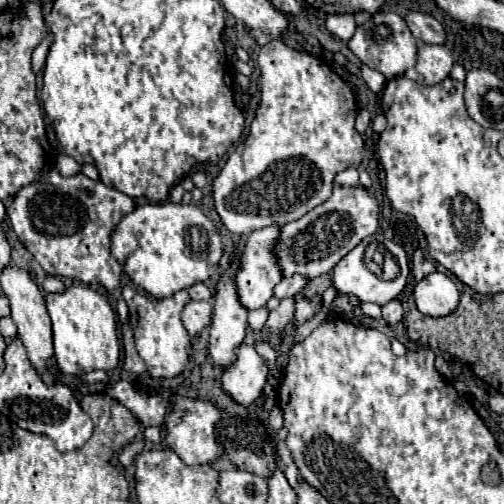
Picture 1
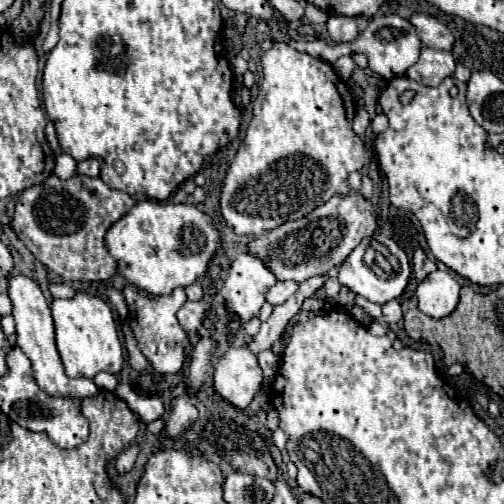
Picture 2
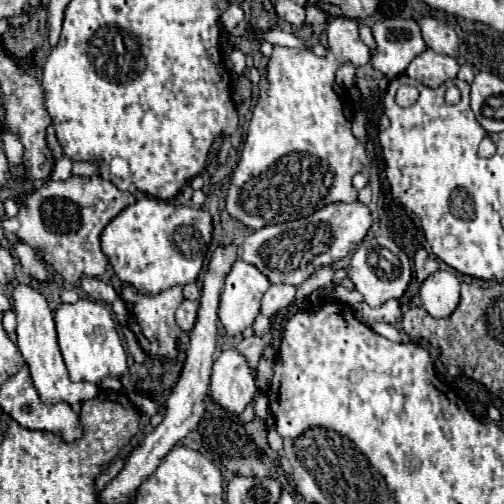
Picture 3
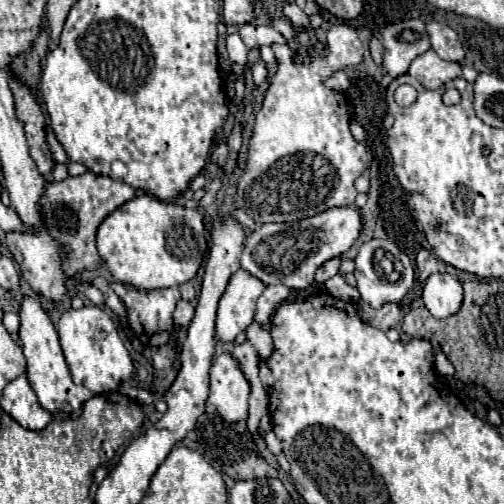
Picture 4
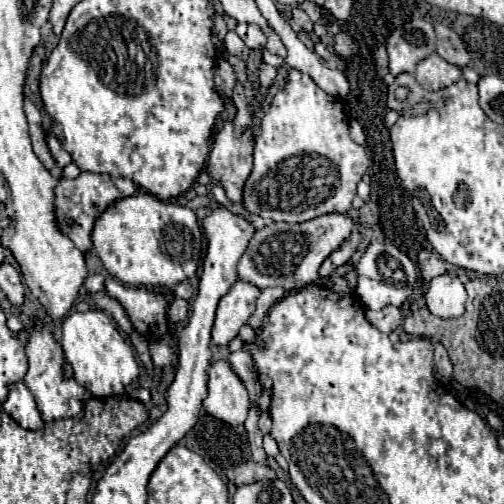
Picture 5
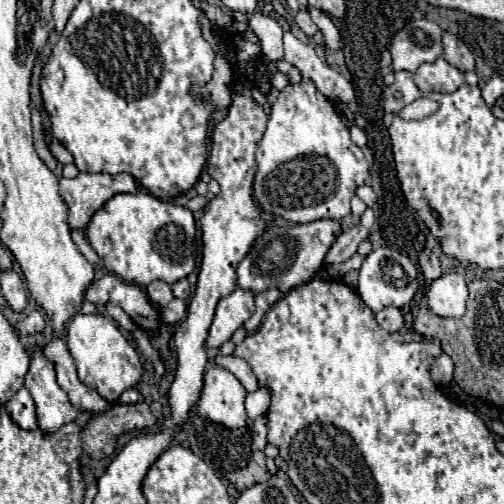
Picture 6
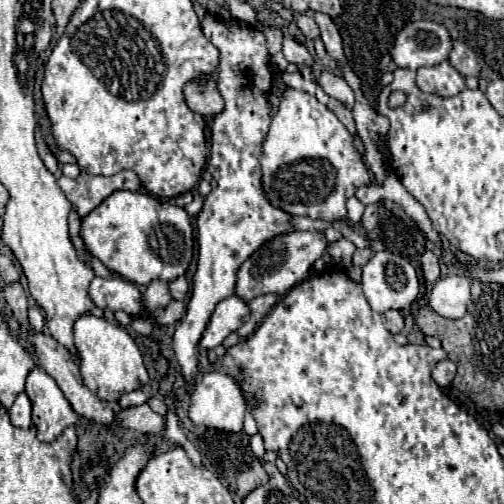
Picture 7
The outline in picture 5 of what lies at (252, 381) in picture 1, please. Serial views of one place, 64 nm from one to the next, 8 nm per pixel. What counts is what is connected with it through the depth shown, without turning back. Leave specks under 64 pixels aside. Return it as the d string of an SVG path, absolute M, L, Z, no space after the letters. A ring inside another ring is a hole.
M224 360L214 362L208 368L208 396L202 402L204 412L230 426L240 426L248 416L248 402L248 392L230 364Z

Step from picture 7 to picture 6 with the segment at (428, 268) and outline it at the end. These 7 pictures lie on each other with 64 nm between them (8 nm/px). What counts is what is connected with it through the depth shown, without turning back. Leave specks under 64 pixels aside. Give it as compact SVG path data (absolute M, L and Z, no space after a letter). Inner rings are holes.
M424 250L418 258L420 262L420 268L422 268L422 274L427 283L431 283L440 276L440 260L436 254L432 254L430 250Z

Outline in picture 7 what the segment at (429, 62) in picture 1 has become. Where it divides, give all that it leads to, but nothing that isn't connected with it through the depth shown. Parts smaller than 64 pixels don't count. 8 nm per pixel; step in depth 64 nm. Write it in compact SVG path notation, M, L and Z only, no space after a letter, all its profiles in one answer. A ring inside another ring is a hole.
M442 62L438 66L424 66L418 70L416 84L426 94L438 94L438 96L456 96L466 88L464 78L458 74L458 70L450 62Z

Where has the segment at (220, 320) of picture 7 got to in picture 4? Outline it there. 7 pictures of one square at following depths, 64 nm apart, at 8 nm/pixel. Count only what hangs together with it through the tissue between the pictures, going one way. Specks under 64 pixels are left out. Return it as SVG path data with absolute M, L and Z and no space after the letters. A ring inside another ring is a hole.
M242 268L230 278L218 304L216 338L220 342L234 342L234 338L254 322L256 300L264 288L266 286L258 278Z

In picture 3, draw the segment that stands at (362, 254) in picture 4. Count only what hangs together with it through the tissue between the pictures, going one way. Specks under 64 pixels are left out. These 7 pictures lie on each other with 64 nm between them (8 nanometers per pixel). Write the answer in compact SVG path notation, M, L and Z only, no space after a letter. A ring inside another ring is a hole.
M388 238L388 244L386 244L386 240L366 240L366 246L362 244L358 248L358 252L352 256L350 278L356 286L356 290L364 296L364 302L368 302L368 306L372 306L372 308L378 308L386 300L392 300L392 298L398 300L406 292L406 288L412 280L410 260L390 238ZM374 246L388 246L388 250L392 250L392 254L398 256L400 272L396 272L398 276L394 280L382 280L376 274L376 270L368 266L368 254Z

